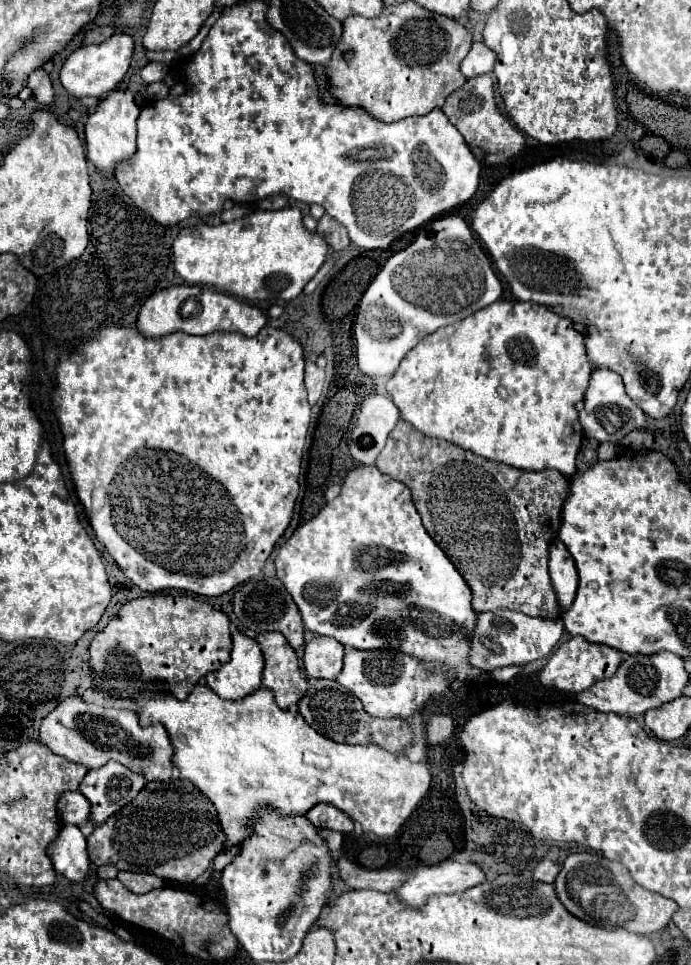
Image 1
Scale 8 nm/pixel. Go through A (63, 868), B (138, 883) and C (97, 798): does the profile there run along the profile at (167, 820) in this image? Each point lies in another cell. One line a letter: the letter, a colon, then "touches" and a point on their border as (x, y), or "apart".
A: touches (87, 853)
B: touches (146, 872)
C: touches (122, 807)

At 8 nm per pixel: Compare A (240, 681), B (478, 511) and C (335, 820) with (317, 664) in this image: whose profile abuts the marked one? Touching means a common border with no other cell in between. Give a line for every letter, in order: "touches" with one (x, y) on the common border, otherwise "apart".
A: apart
B: apart
C: apart

